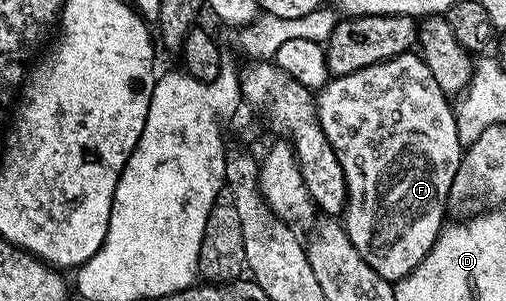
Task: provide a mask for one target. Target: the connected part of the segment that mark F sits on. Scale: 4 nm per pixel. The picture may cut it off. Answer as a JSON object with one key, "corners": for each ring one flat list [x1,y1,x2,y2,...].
{"corners":[[419,53,398,55,392,59,386,59,380,63,369,65,365,69,357,69,357,73,334,76,330,82,318,88,317,91,320,124,327,134,329,143,331,143,339,163,341,163,343,173,346,175,348,197,345,210,345,230,350,237,351,243,361,253,362,259,379,276,390,283,403,279,427,256,445,223,445,220,443,220,445,217,445,207,449,205,452,183,455,180,455,174,459,168,460,161,463,159,465,150,465,144,459,139,459,134,457,133,455,112,452,104,449,105,447,102,449,102,447,92,441,89,441,85,437,85,429,65,423,60,422,54]]}

